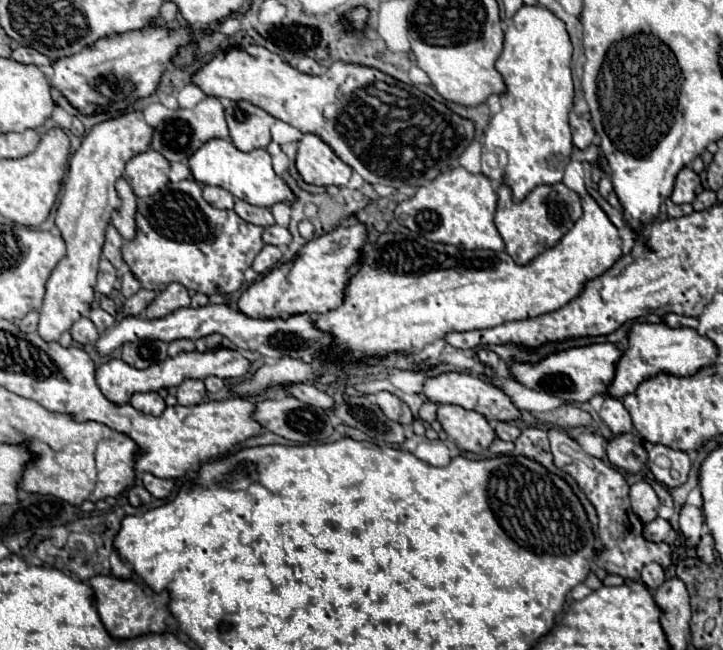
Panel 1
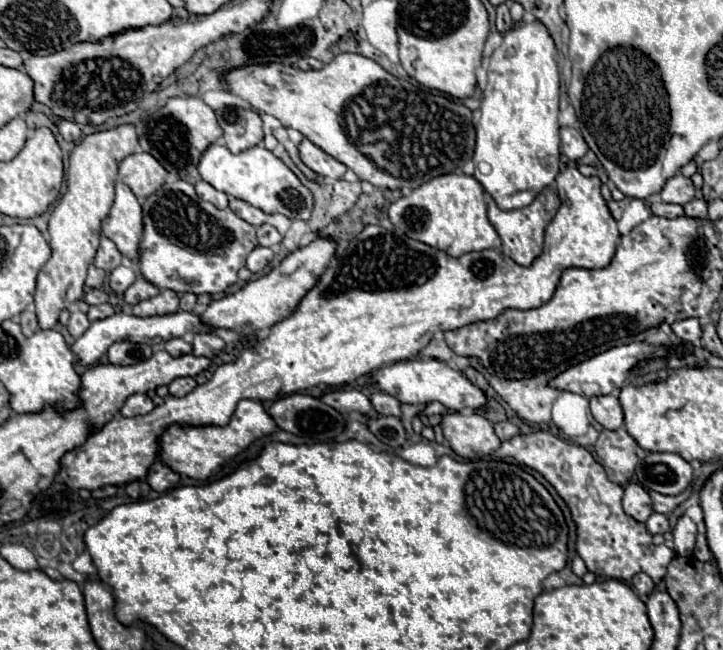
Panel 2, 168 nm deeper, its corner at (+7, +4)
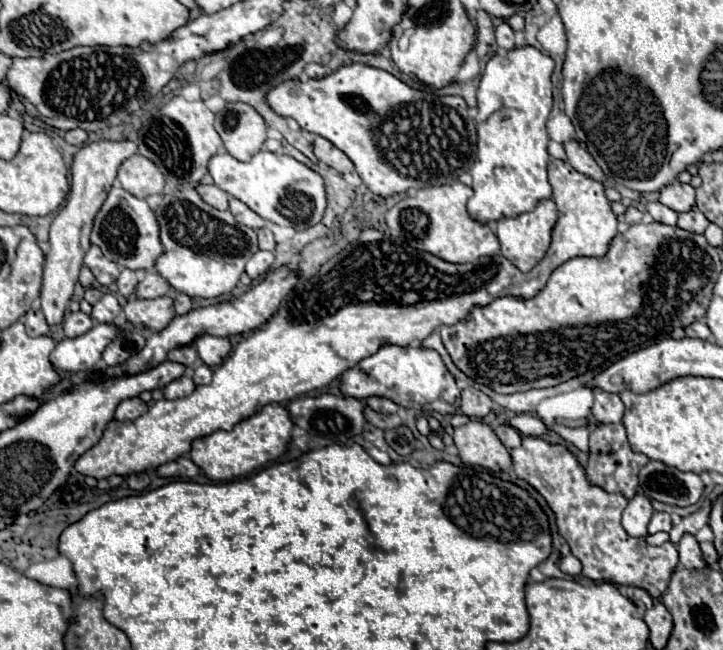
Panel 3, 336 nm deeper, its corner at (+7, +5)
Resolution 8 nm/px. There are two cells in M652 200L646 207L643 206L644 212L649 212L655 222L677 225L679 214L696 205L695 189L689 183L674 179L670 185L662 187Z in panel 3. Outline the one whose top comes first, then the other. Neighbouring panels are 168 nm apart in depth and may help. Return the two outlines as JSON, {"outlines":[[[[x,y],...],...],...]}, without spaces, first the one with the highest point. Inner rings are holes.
{"outlines":[[[[674,179],[670,185],[659,190],[655,200],[681,214],[695,207],[695,189],[689,183]]],[[[655,199],[652,200],[653,202],[648,202],[646,207],[643,206],[644,212],[649,212],[655,222],[677,225],[678,212],[672,210],[672,208],[668,208],[668,206],[664,206],[664,204]]]]}

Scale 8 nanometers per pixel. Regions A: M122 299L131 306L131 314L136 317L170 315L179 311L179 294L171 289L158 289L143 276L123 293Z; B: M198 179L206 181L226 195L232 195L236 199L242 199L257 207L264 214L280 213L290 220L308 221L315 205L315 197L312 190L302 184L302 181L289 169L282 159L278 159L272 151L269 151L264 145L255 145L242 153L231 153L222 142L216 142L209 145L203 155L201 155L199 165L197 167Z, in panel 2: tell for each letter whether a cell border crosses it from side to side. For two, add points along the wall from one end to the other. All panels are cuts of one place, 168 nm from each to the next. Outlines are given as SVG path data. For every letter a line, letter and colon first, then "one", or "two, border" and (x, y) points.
A: two, border (161, 290), (153, 296), (140, 300), (131, 306)
B: one

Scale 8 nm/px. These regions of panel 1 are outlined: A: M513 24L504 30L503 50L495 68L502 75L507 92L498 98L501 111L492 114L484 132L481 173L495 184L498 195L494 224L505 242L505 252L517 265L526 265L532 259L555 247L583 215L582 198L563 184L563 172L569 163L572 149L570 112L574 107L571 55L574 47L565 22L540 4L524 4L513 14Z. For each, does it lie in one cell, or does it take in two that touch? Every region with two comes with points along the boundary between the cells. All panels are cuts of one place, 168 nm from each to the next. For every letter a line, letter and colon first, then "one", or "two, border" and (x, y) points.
A: two, border (560, 182), (539, 184), (516, 201), (503, 182), (497, 184)

